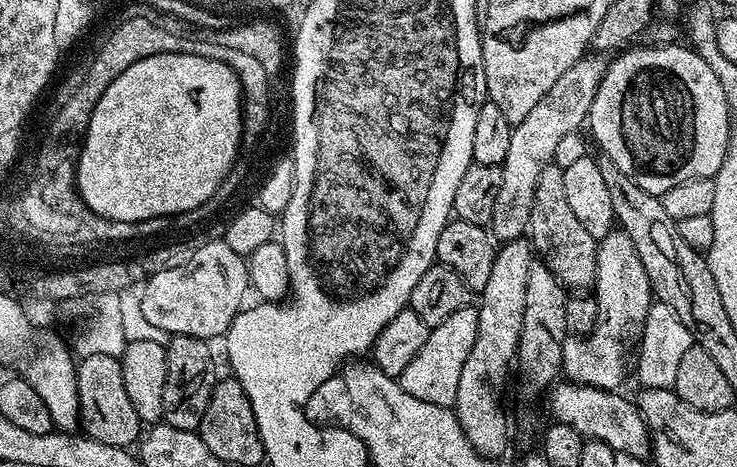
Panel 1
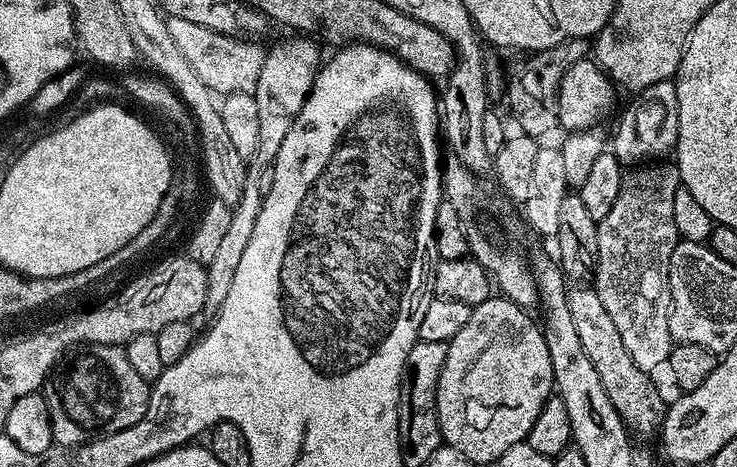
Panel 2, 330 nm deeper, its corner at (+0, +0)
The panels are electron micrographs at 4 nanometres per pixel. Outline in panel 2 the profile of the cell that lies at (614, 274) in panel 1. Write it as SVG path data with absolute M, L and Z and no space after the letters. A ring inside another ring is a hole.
M649 162L643 166L633 167L625 171L624 181L618 190L618 198L606 214L606 218L598 221L598 258L596 259L596 275L594 287L598 298L602 298L602 306L610 314L614 322L614 330L618 330L618 338L622 338L622 346L626 346L626 354L634 358L638 368L652 374L655 369L662 368L668 361L674 343L670 334L670 310L672 299L668 289L668 263L670 254L674 254L678 237L674 226L674 194L680 187L680 172L675 163Z

